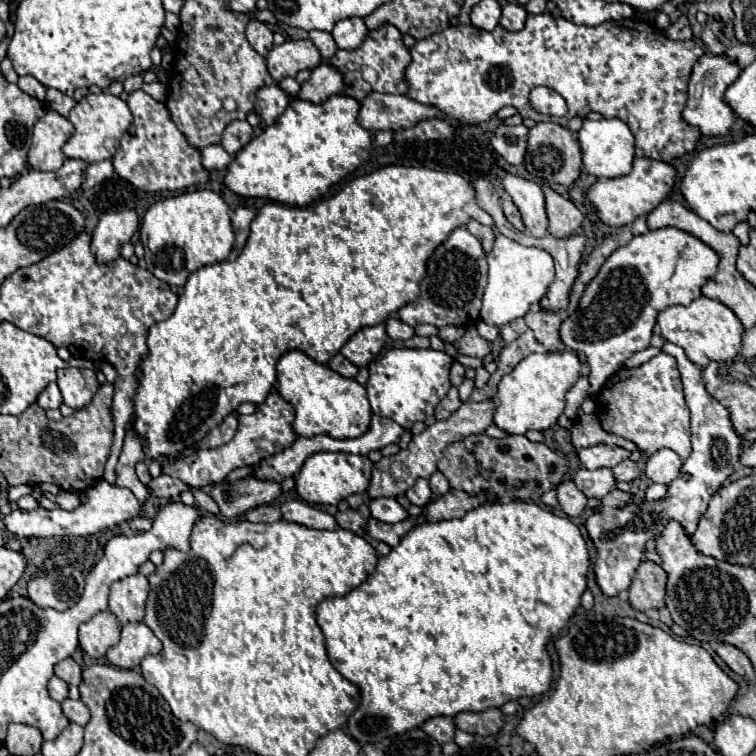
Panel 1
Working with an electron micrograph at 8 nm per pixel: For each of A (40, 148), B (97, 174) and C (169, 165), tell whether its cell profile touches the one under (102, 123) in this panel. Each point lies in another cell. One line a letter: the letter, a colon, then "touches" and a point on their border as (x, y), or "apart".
A: touches (69, 137)
B: touches (99, 161)
C: touches (126, 130)

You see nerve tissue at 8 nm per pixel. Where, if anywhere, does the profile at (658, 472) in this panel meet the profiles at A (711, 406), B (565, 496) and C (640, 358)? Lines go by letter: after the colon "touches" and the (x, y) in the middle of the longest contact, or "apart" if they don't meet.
A: touches (678, 474)
B: apart
C: apart

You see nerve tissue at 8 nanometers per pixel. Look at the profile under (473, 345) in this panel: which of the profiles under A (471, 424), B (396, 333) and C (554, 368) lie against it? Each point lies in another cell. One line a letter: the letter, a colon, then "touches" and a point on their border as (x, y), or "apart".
A: apart
B: apart
C: apart

